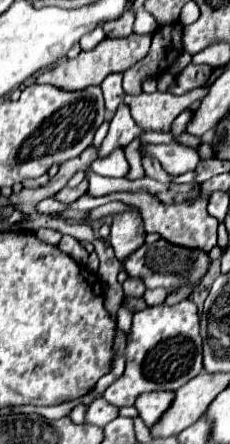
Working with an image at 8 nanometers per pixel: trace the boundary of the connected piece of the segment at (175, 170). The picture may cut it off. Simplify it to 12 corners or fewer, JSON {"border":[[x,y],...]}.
{"border":[[144,143],[140,153],[158,159],[170,175],[196,169],[196,149]]}

